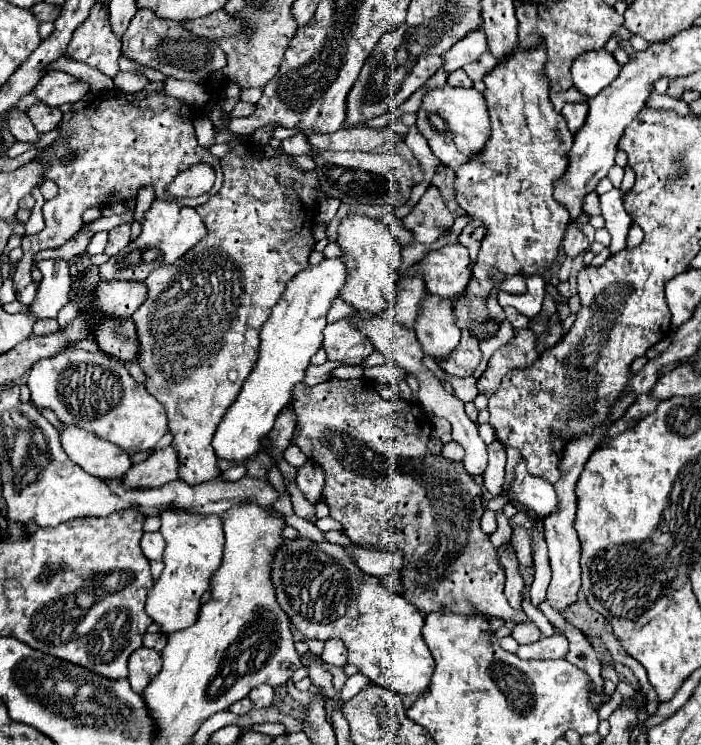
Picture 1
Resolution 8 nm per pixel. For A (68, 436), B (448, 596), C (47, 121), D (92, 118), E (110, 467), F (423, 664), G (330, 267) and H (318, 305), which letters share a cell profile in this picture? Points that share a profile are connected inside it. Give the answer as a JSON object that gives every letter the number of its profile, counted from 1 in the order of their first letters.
{"A":1,"B":2,"C":3,"D":4,"E":1,"F":5,"G":6,"H":6}

